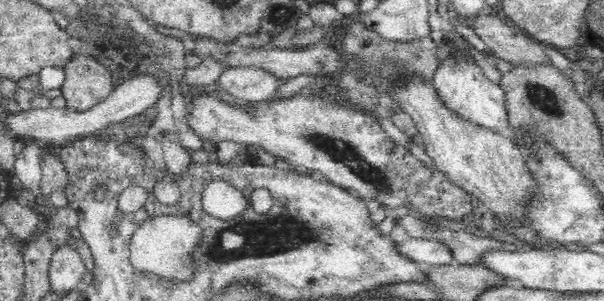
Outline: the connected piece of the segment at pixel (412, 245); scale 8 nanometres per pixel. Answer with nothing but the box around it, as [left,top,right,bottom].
[401,237,454,265]

